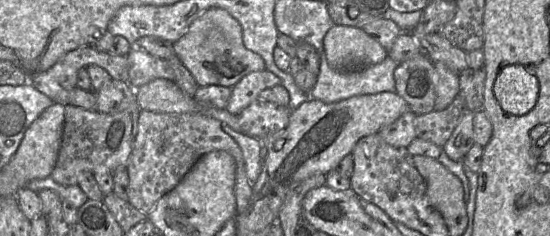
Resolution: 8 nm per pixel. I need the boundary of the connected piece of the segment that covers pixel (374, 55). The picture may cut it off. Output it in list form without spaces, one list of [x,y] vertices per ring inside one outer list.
[[[335,25],[323,40],[328,64],[337,71],[350,72],[381,63],[387,50],[362,28]]]

